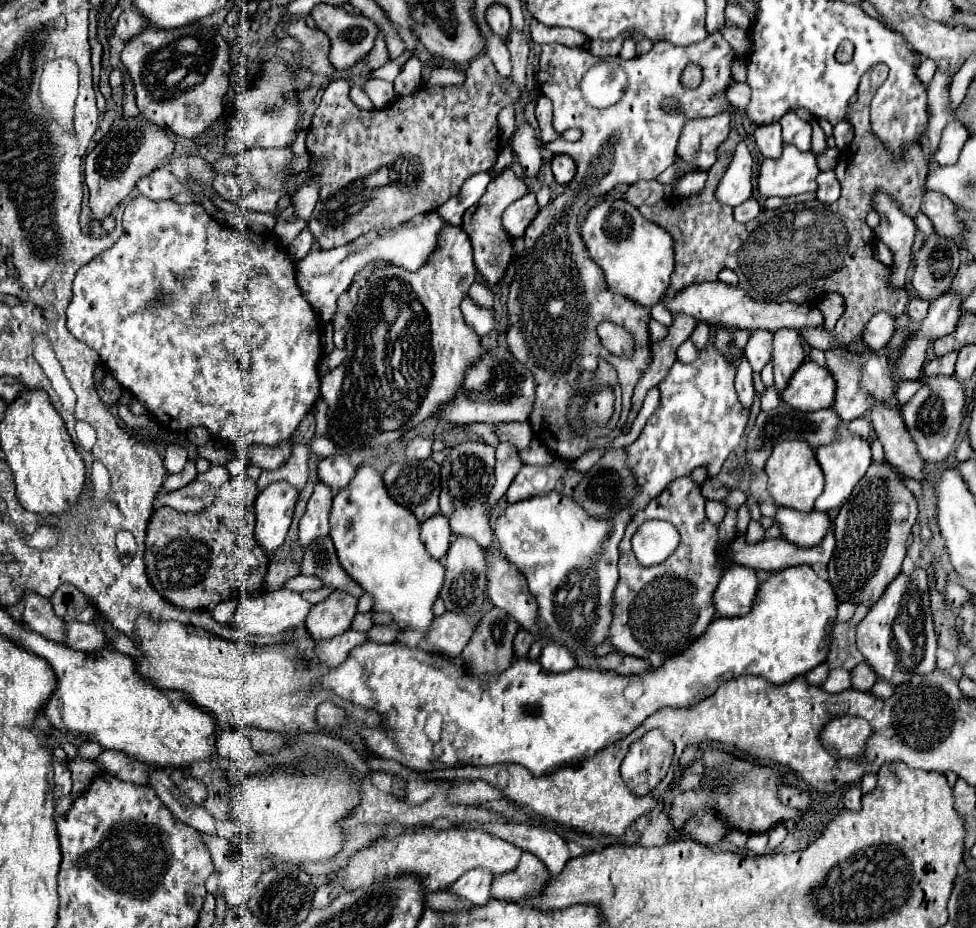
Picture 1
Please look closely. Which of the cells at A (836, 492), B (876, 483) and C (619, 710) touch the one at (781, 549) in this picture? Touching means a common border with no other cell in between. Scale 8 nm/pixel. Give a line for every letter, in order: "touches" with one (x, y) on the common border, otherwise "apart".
A: apart
B: touches (834, 545)
C: touches (792, 566)

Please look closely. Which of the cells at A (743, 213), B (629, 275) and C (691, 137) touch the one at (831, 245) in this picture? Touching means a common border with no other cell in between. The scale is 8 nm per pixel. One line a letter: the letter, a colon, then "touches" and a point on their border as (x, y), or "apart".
A: touches (742, 222)
B: touches (671, 238)
C: touches (713, 165)

